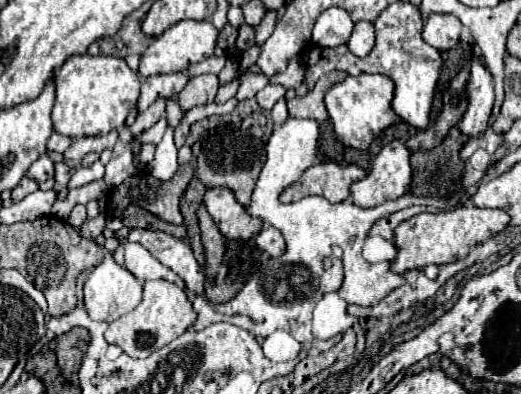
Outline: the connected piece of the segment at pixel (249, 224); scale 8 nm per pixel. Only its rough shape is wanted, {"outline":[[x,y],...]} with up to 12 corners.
{"outline":[[229,188],[207,190],[203,204],[229,240],[249,240],[263,222]]}

